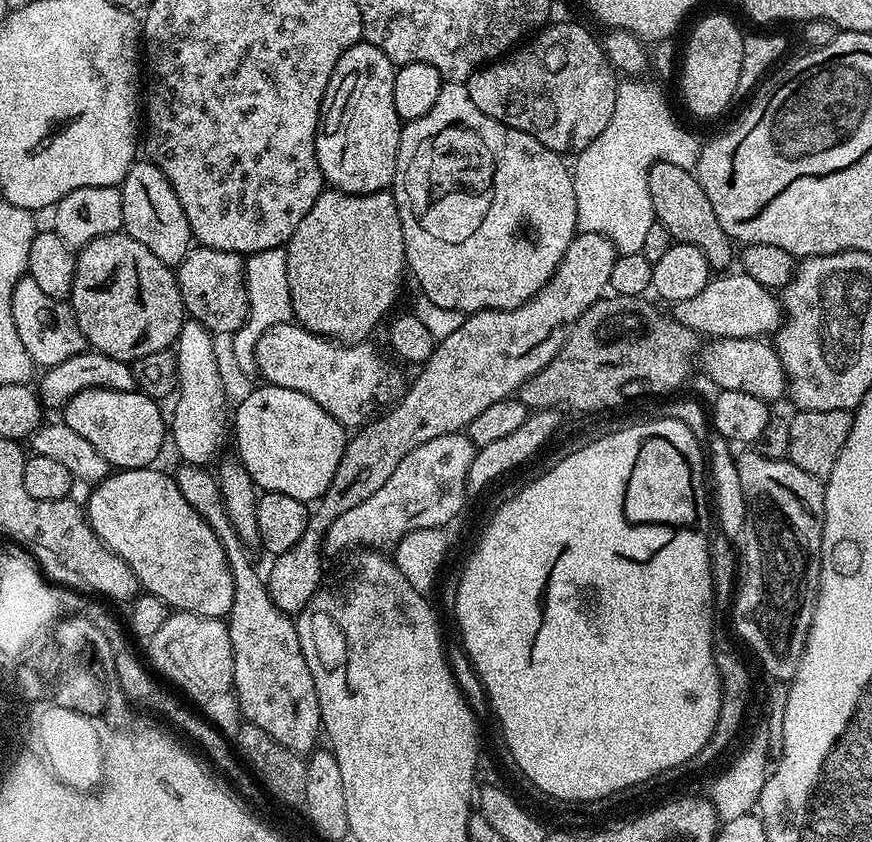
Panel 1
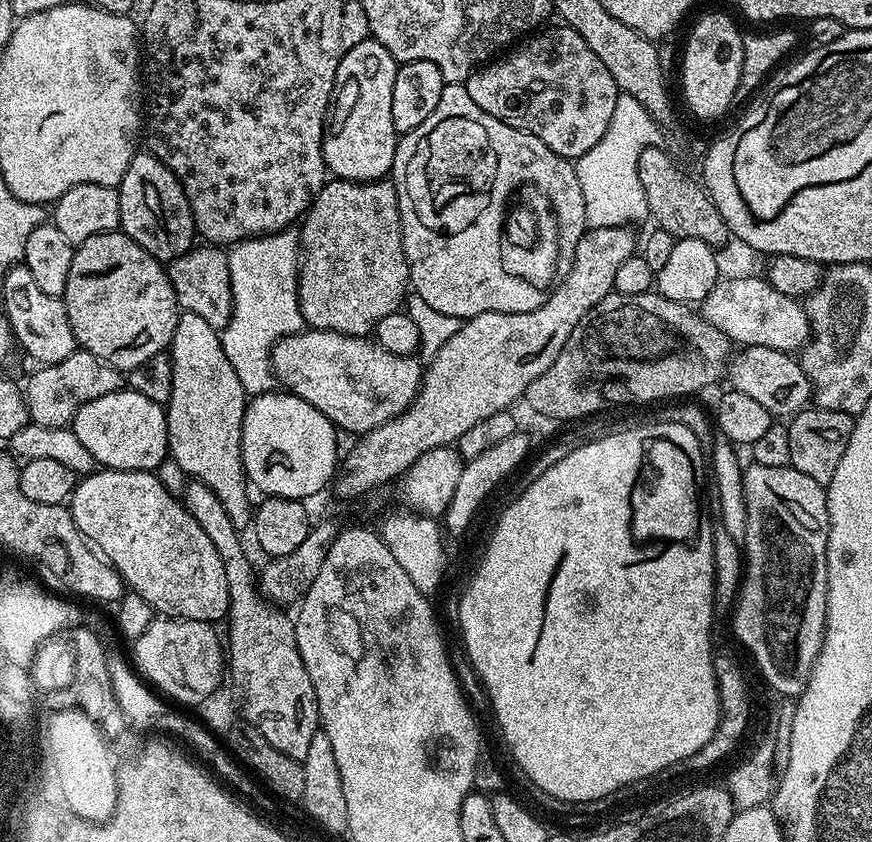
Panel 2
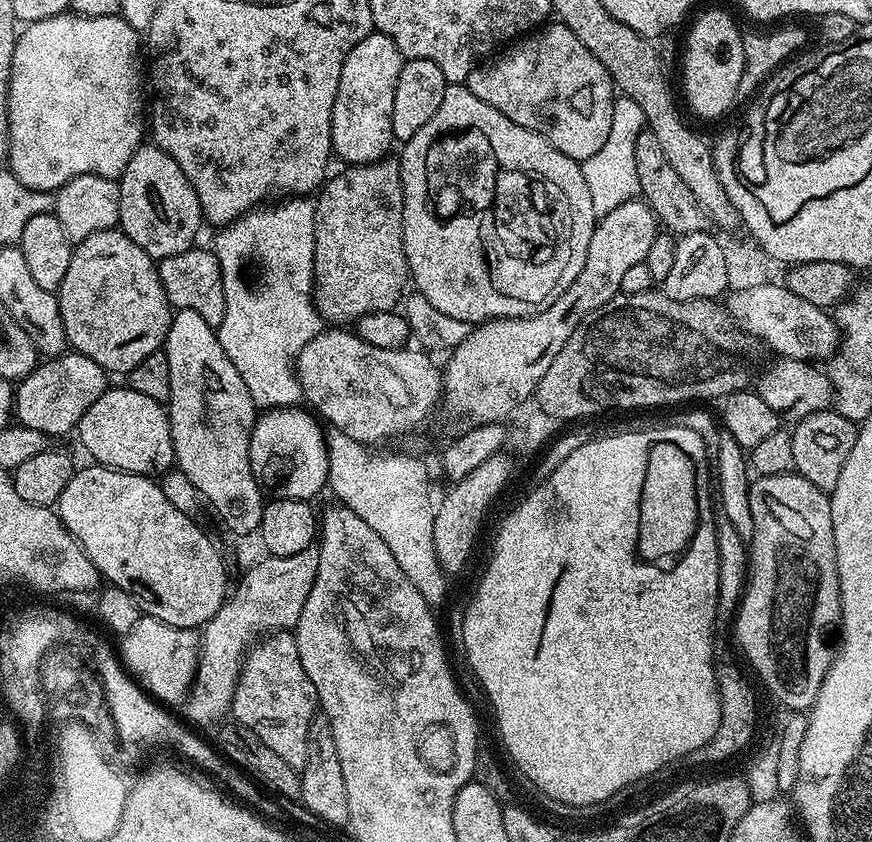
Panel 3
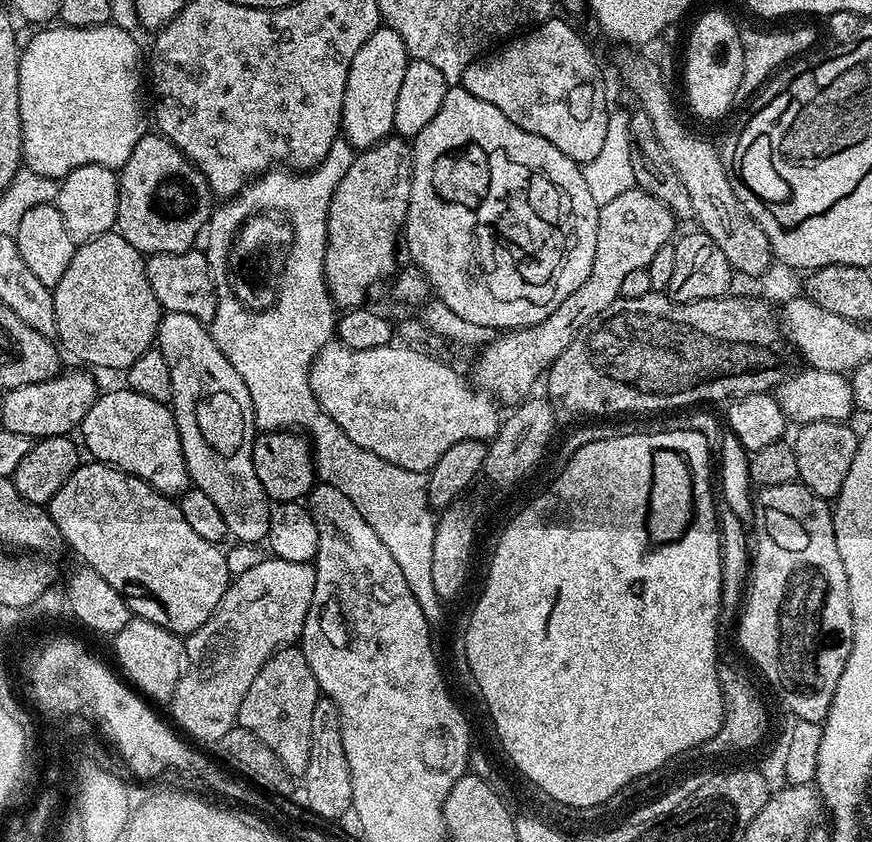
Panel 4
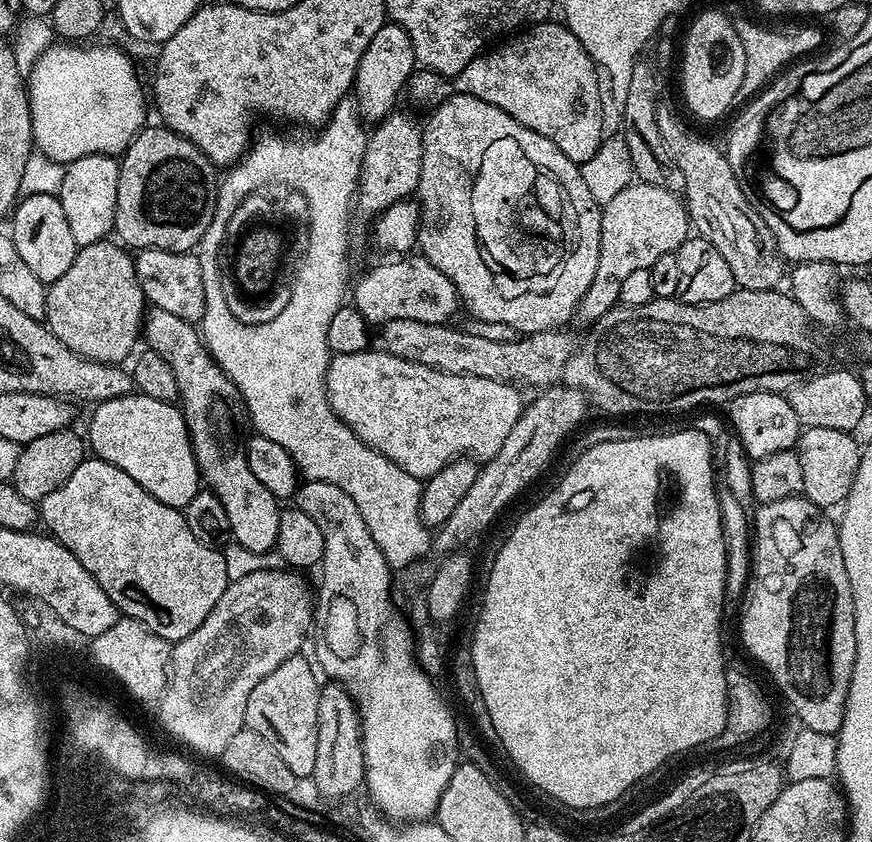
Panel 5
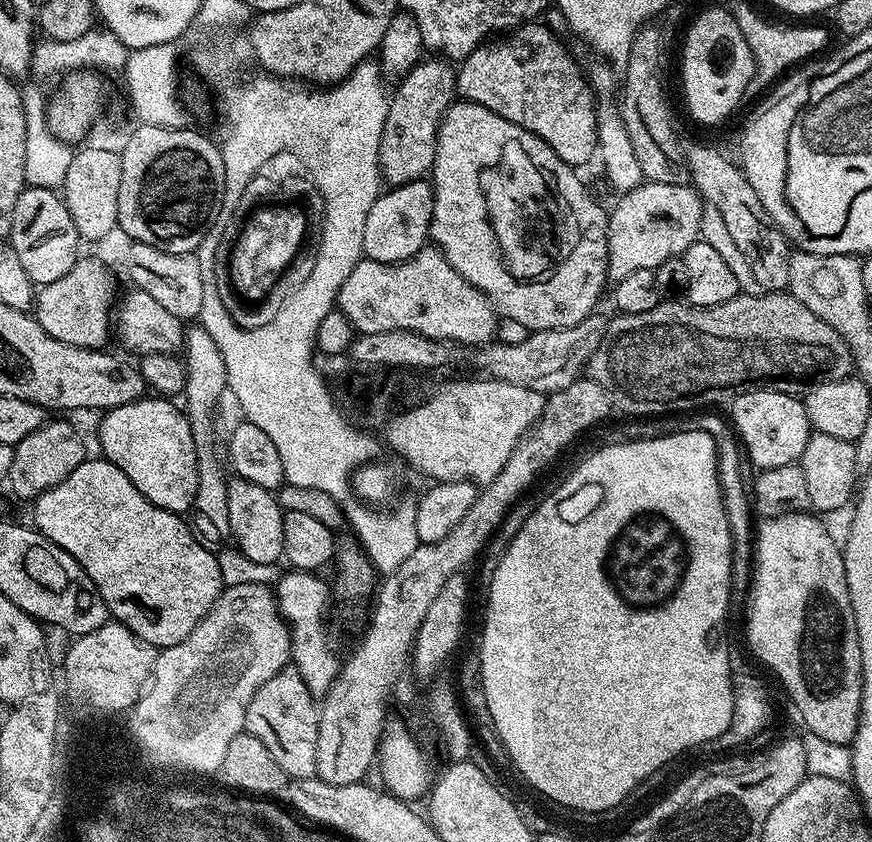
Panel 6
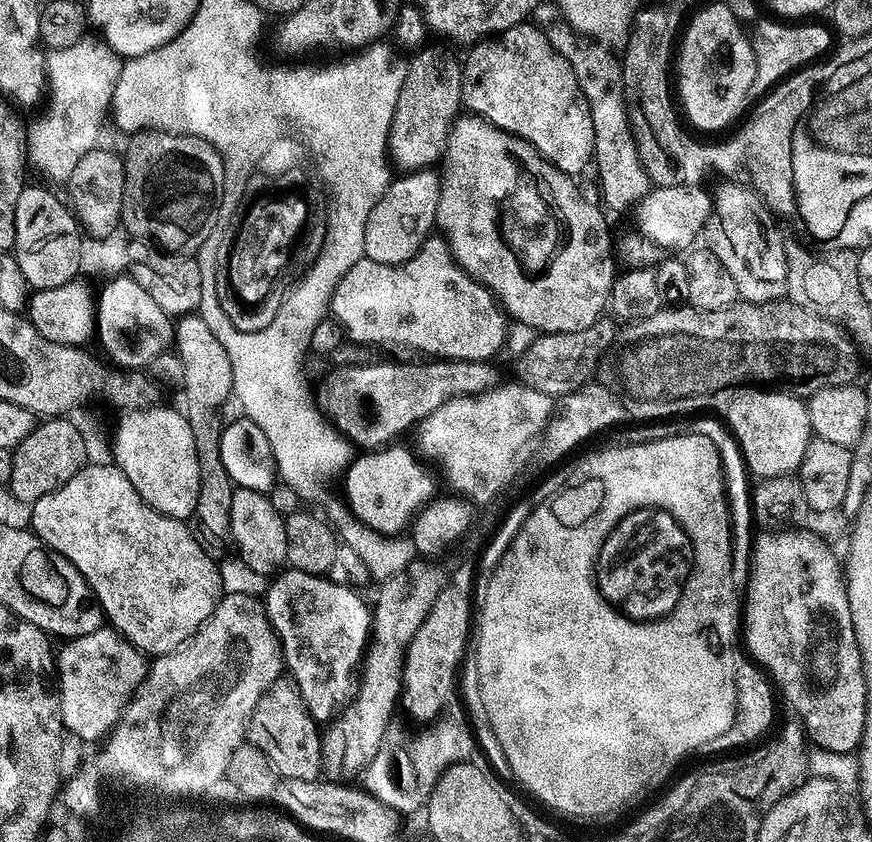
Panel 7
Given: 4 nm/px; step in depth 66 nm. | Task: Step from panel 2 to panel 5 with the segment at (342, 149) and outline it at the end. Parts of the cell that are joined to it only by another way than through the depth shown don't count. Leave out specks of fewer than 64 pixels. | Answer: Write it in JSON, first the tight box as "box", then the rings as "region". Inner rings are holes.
{"box":[354,22,418,122],"region":[[[386,22],[370,38],[370,46],[366,46],[366,54],[362,54],[362,62],[358,62],[354,100],[365,121],[379,122],[397,107],[396,99],[405,91],[408,80],[418,68],[414,46],[410,42],[410,34],[402,30],[402,26]]]}

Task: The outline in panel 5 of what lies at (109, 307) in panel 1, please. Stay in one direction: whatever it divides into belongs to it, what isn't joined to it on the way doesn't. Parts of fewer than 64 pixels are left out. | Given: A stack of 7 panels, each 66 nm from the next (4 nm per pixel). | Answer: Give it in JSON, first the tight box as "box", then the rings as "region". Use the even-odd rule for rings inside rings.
{"box":[43,238,146,365],"region":[[[105,238],[79,249],[74,262],[70,262],[70,270],[66,270],[66,274],[62,274],[62,278],[58,278],[53,284],[47,285],[48,297],[43,323],[47,324],[58,342],[70,346],[70,350],[74,350],[78,355],[94,362],[123,365],[137,351],[136,343],[141,343],[146,319],[146,301],[142,286],[138,282],[133,253],[127,247],[119,243],[111,244],[112,242]]]}

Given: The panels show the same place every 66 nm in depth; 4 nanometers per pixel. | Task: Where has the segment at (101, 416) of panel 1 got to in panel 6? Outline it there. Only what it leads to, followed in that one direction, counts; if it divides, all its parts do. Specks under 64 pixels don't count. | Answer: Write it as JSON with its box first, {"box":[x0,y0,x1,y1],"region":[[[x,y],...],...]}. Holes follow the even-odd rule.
{"box":[100,398,202,514],"region":[[[145,398],[107,409],[100,424],[100,448],[103,459],[118,466],[154,506],[184,514],[198,494],[202,468],[187,415],[172,404],[168,398]]]}

